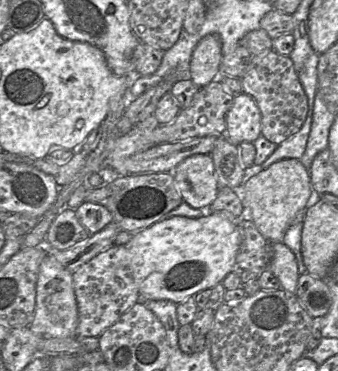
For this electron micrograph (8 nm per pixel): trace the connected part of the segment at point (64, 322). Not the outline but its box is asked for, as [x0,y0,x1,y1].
[31,251,78,337]

